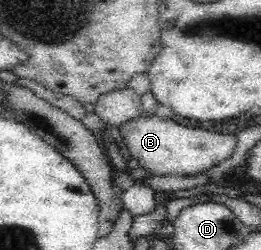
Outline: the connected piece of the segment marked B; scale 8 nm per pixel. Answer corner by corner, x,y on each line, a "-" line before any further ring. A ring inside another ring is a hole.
144,113
122,126
113,134
127,159
138,160
140,168
156,176
200,176
210,168
232,158
238,146
234,134
218,134
202,128
188,128
174,120
162,118
158,113

